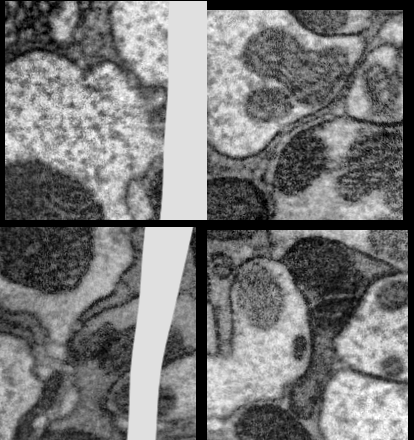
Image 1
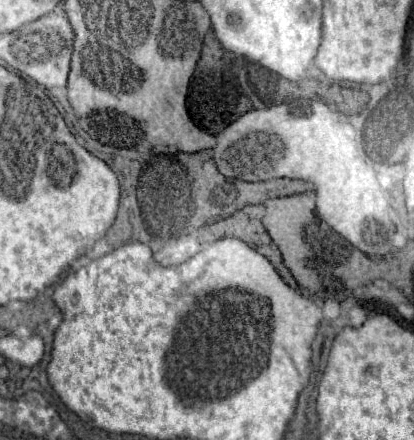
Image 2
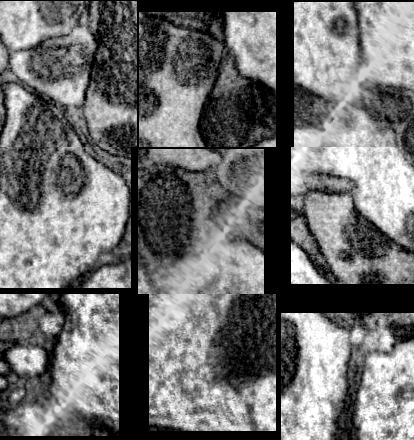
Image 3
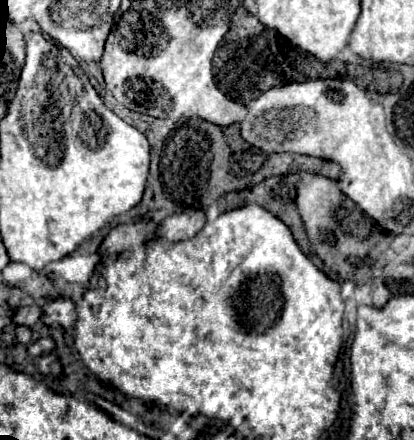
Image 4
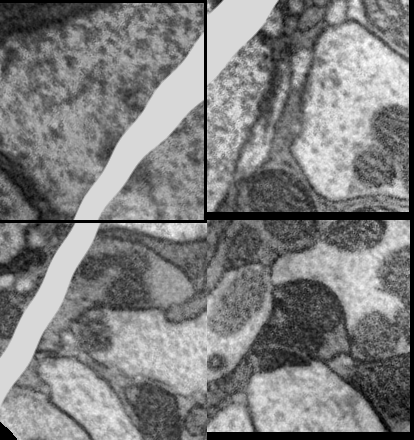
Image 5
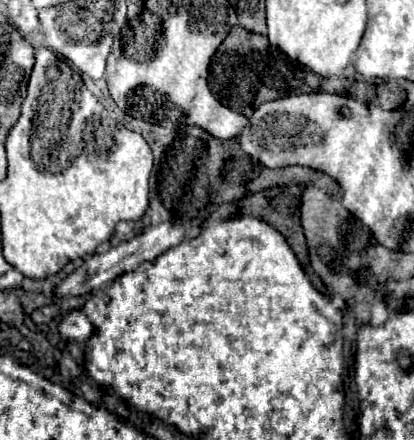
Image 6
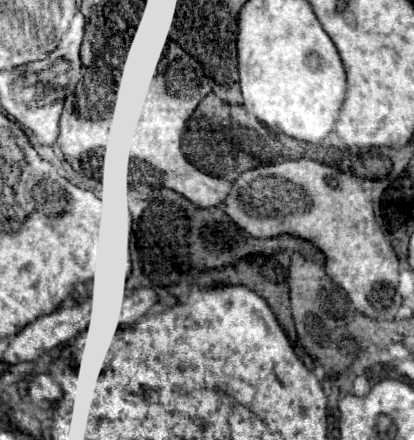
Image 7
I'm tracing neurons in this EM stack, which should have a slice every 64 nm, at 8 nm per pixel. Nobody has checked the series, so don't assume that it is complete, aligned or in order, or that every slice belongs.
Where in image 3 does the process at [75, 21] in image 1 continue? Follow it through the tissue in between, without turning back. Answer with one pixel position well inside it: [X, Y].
[26, 360]

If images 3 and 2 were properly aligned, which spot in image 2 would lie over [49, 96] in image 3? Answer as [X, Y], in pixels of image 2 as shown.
[35, 84]

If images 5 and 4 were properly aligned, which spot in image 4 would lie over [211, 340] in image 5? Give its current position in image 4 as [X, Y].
[330, 122]

